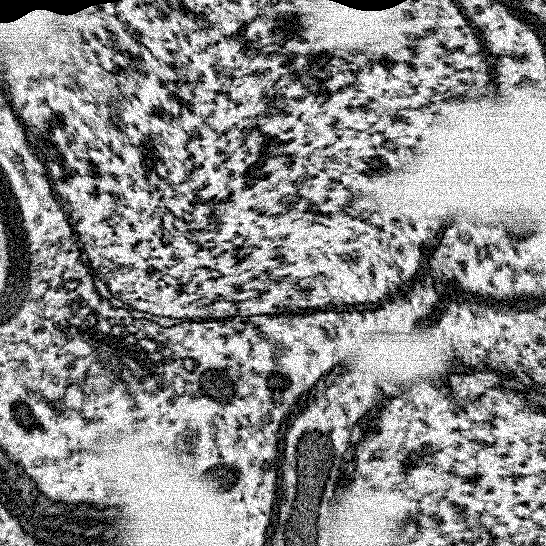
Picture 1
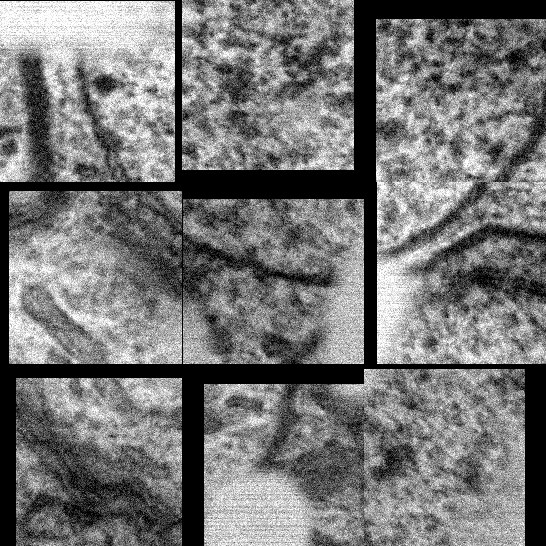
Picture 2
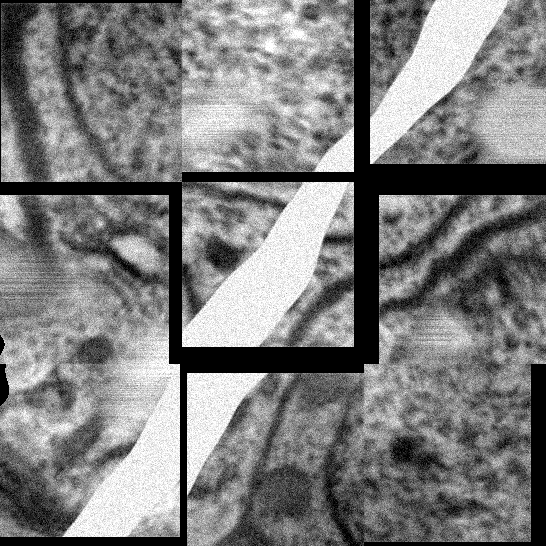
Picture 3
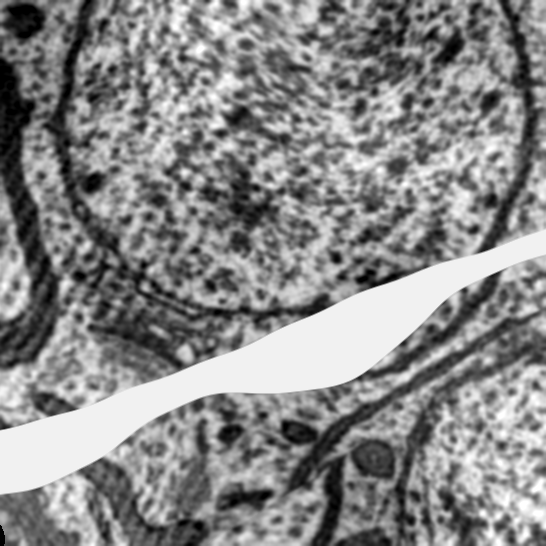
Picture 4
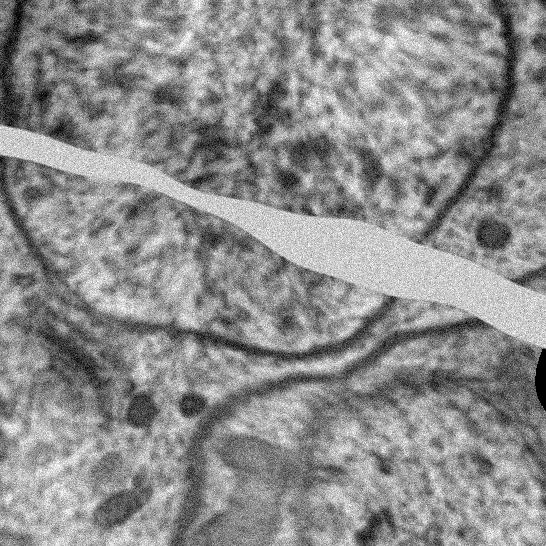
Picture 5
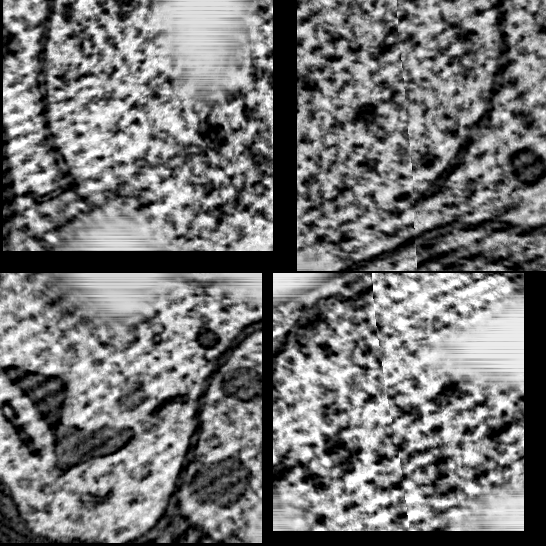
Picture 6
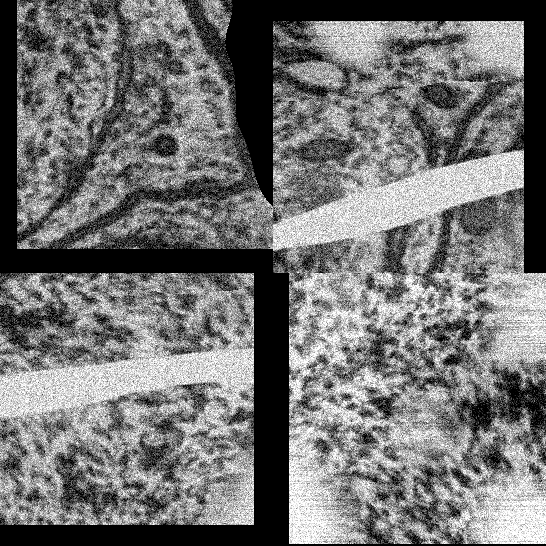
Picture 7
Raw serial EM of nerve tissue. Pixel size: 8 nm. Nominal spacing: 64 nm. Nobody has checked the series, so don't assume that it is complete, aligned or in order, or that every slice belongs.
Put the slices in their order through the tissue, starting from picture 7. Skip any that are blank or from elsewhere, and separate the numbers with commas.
7, 3, 6, 4, 2, 5, 1

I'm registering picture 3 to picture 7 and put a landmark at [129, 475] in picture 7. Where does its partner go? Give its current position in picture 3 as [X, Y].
[474, 453]

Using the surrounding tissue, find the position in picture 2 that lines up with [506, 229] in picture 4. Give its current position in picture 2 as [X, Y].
[507, 181]

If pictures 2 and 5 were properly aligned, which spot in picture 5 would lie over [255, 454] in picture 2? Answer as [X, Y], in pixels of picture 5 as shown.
[160, 537]

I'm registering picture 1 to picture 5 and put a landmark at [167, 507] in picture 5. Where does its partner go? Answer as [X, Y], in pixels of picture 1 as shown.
[253, 495]

